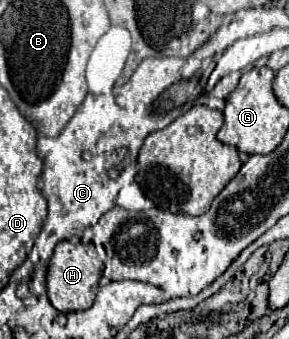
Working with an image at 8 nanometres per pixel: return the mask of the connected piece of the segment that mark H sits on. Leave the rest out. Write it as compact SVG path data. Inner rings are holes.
M73 241L57 243L55 253L49 261L49 271L47 271L47 293L49 293L51 305L61 313L89 309L97 295L101 273L103 273L103 261L99 259L93 243L87 243L87 245L73 243Z

